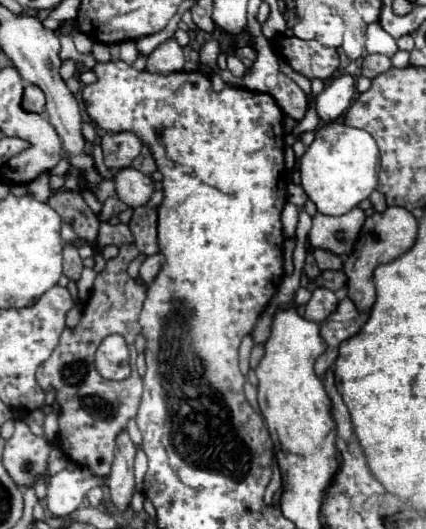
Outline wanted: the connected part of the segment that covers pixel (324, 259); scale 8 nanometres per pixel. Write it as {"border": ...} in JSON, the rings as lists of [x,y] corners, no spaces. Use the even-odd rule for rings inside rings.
{"border":[[[315,249],[313,255],[315,255],[315,261],[317,261],[317,265],[319,265],[321,271],[325,271],[325,269],[333,269],[333,271],[337,271],[337,269],[341,269],[341,265],[343,265],[341,257],[339,257],[339,255],[333,255],[331,251]]]}

